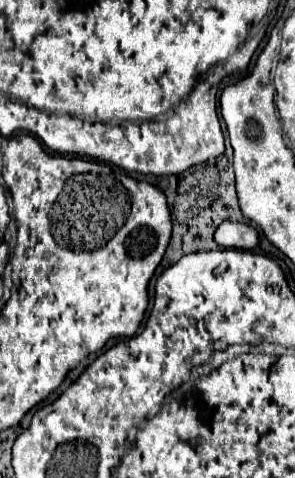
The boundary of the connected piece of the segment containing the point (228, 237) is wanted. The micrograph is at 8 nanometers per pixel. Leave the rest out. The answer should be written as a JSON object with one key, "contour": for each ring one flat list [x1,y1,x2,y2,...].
{"contour":[[222,222,214,234,216,244,236,250,252,250,258,246,258,232,248,224]]}

